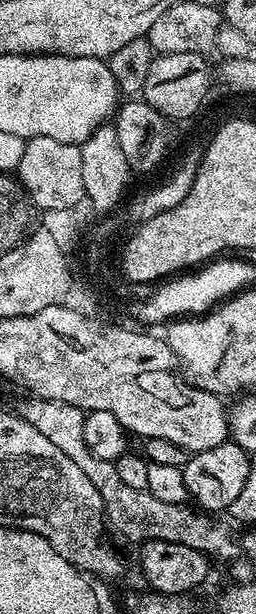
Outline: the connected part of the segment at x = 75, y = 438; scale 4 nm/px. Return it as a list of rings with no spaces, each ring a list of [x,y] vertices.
[[[34,397],[23,405],[20,415],[32,423],[36,431],[44,435],[44,439],[48,439],[58,450],[64,451],[64,455],[68,455],[68,459],[72,459],[72,463],[76,463],[76,467],[84,471],[84,475],[88,475],[92,487],[100,491],[102,511],[109,528],[111,525],[124,540],[138,541],[137,543],[147,541],[184,543],[184,547],[192,547],[212,559],[219,557],[222,561],[230,561],[234,556],[239,556],[239,538],[236,533],[234,537],[233,531],[228,526],[221,525],[218,519],[205,512],[195,511],[186,505],[164,503],[161,499],[156,499],[156,495],[152,495],[149,489],[127,487],[120,480],[120,474],[117,473],[113,461],[96,459],[96,455],[88,451],[88,443],[84,443],[85,412],[83,410],[72,407],[70,404],[44,401]]]

